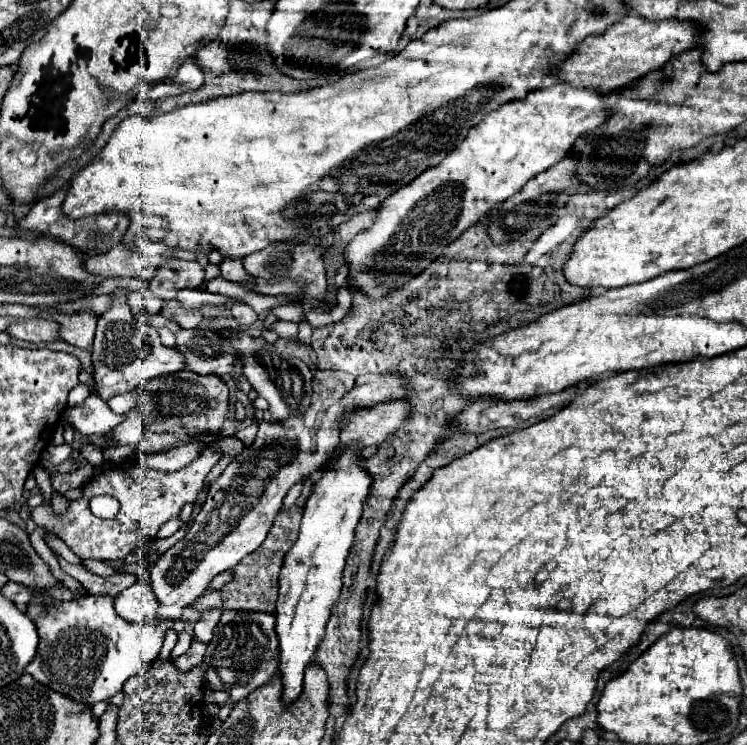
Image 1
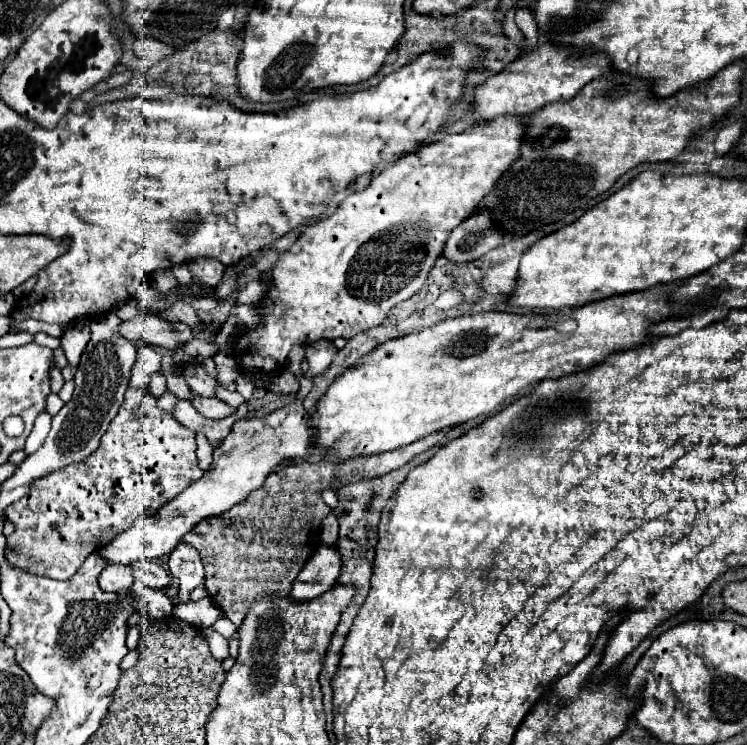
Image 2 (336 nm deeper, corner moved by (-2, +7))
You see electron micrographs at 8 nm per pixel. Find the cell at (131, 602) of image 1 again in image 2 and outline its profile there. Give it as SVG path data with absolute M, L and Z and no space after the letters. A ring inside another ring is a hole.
M108 565L100 573L100 589L102 591L120 591L134 587L134 575L130 565Z

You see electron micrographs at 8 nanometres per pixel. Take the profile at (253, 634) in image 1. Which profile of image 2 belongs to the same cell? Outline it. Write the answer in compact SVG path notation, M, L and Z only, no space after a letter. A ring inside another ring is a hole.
M296 581L292 591L290 591L290 597L296 599L296 601L308 601L312 597L318 597L318 593L324 593L326 589L330 589L330 585L324 585L324 583L300 583L300 581Z

